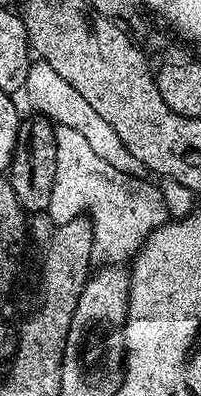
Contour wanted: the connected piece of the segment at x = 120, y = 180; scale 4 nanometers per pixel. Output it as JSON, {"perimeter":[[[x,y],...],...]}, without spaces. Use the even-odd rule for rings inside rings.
{"perimeter":[[[57,126],[54,134],[55,188],[51,188],[51,204],[47,211],[50,222],[62,226],[67,224],[67,220],[75,220],[87,215],[93,226],[92,261],[101,268],[128,263],[145,242],[147,235],[153,230],[158,230],[170,217],[161,195],[160,185],[152,186],[149,182],[139,182],[143,180],[127,180],[127,175],[116,168],[111,168],[102,157],[98,157],[98,154],[94,153],[87,144],[85,137],[72,128]]]}

